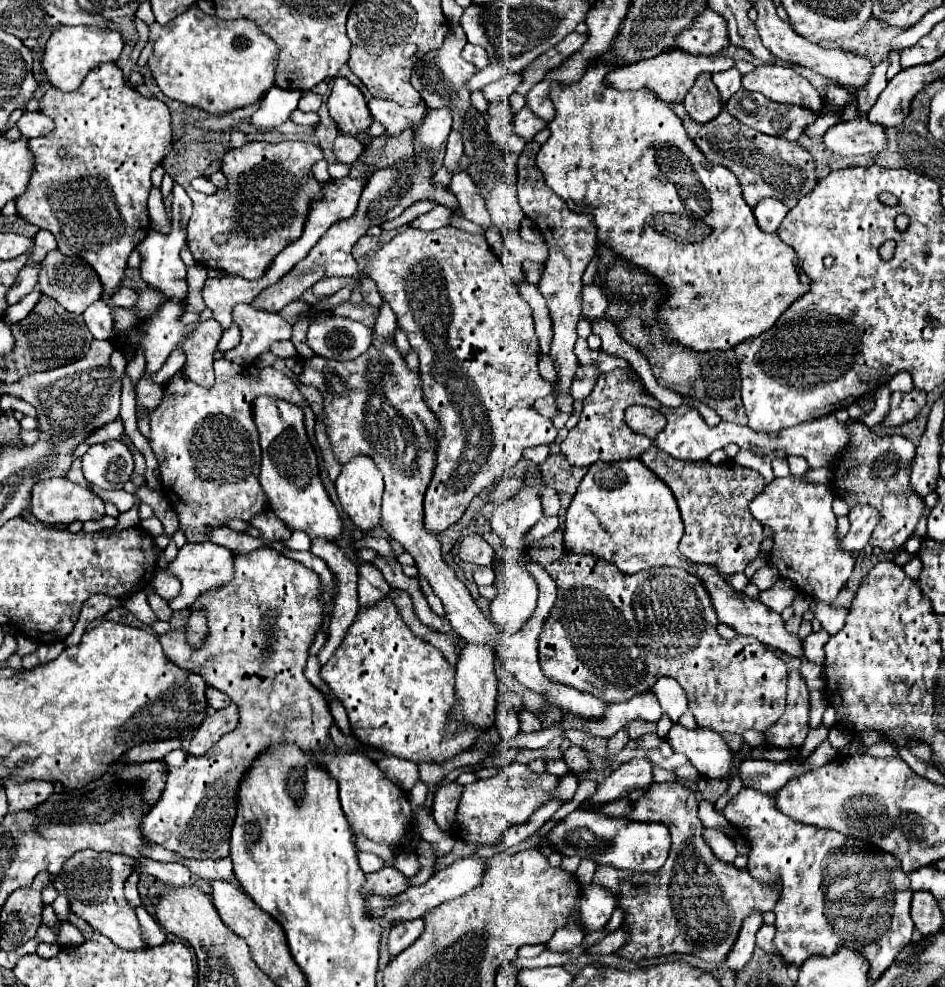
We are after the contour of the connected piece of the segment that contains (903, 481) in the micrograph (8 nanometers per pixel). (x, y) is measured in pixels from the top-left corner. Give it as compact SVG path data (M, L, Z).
M851 424L849 432L853 450L847 454L847 458L841 458L835 464L829 486L833 494L845 498L849 506L855 506L859 502L873 504L881 514L881 522L871 536L871 546L879 546L885 552L899 550L915 532L925 512L923 498L911 490L909 482L911 460L915 456L913 442L903 436L877 436L875 432L867 430L865 424Z

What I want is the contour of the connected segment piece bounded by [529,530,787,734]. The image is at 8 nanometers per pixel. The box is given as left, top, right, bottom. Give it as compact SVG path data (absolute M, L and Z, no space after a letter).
M563 530L533 540L529 554L531 560L539 562L547 570L559 592L539 636L541 670L551 682L579 688L603 698L607 704L613 704L651 690L661 676L671 676L685 690L697 726L711 728L719 734L743 734L747 728L763 732L781 718L787 696L785 662L767 650L765 644L757 642L757 638L721 638L717 634L719 620L711 606L711 596L695 574L671 566L641 570L639 574L623 574L617 566L611 566L611 562L603 562L591 554L567 552L563 546Z

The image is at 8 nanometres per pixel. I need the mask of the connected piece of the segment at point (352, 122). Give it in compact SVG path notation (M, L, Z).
M343 76L333 78L333 88L327 106L335 124L349 134L365 132L371 124L371 114L367 110L363 92Z

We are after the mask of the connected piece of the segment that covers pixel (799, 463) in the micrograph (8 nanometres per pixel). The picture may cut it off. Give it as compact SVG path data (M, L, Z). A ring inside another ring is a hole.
M789 456L789 470L793 476L803 476L809 470L809 464L803 456Z

